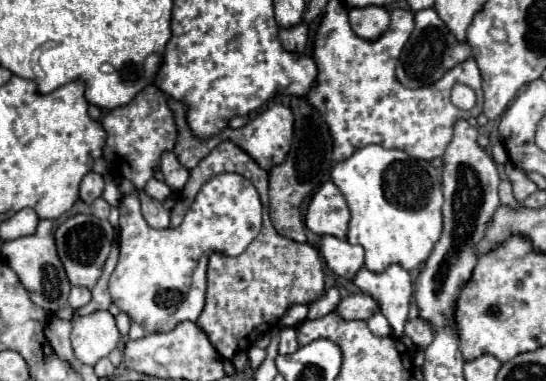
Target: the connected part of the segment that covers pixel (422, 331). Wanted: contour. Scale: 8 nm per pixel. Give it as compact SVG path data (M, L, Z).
M413 319L413 321L407 321L405 323L405 335L419 347L419 349L425 349L431 339L433 339L433 333L431 333L431 327L427 321L423 319Z

